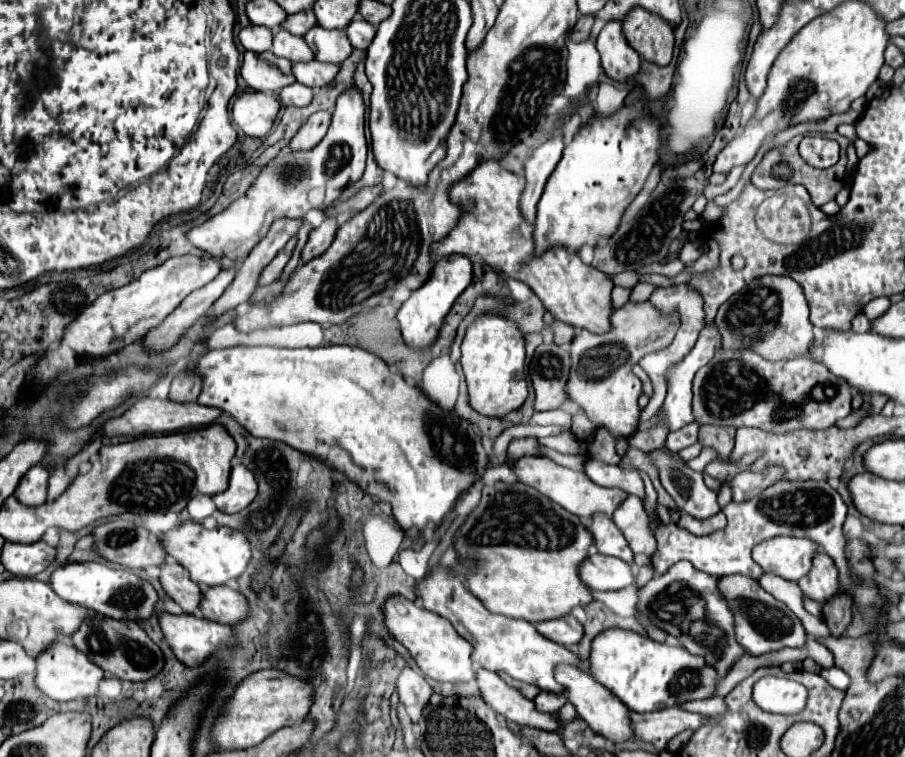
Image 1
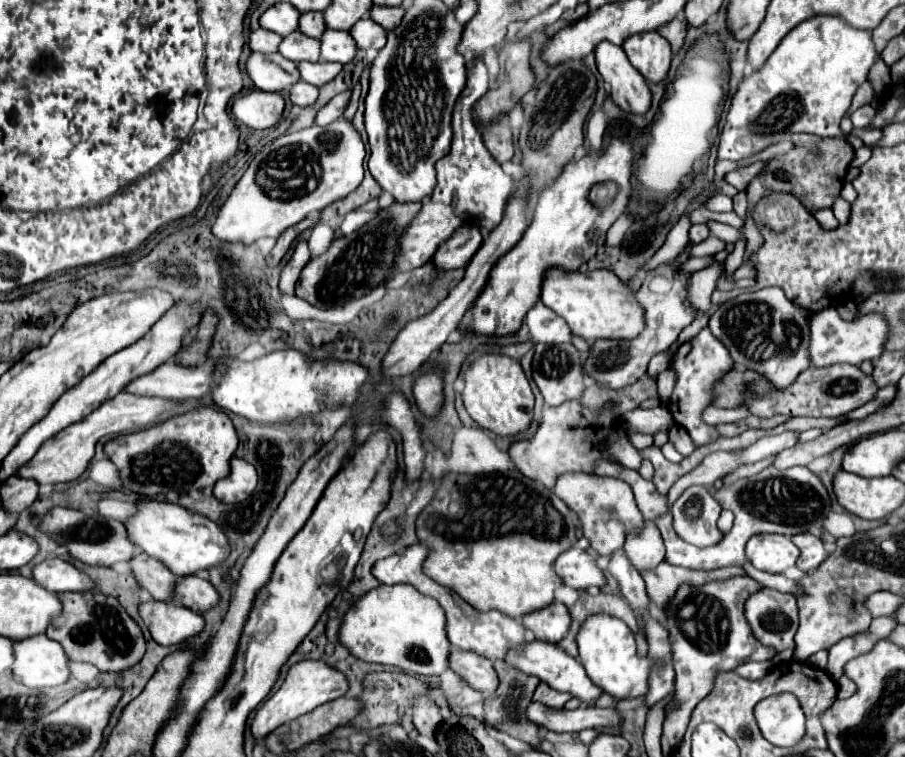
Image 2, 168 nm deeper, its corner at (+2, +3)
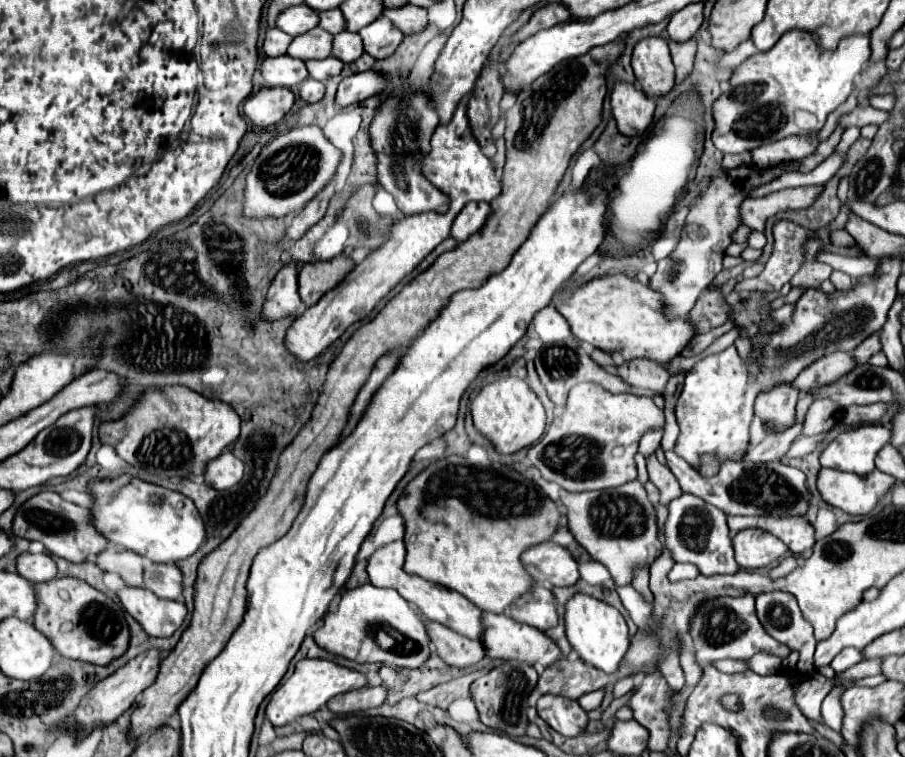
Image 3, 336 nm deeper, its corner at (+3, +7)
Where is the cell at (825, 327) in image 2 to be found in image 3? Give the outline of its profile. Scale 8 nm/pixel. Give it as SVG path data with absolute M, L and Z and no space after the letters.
M833 352L827 354L819 360L815 360L811 366L807 366L795 380L793 384L801 390L807 392L807 388L813 388L815 384L829 384L835 378L843 376L851 368L855 368L855 358L849 352Z

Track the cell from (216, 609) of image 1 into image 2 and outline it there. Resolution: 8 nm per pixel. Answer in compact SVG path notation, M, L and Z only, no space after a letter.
M184 576L176 582L172 590L172 602L186 606L198 614L208 610L218 602L218 592L212 588L212 584L198 576Z

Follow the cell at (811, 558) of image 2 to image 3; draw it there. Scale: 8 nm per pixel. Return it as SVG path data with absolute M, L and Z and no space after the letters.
M789 516L789 518L727 518L731 534L737 534L739 530L745 530L749 526L757 526L763 530L769 530L777 538L781 538L791 552L795 554L805 554L815 546L815 530L807 522L807 518L801 516Z

